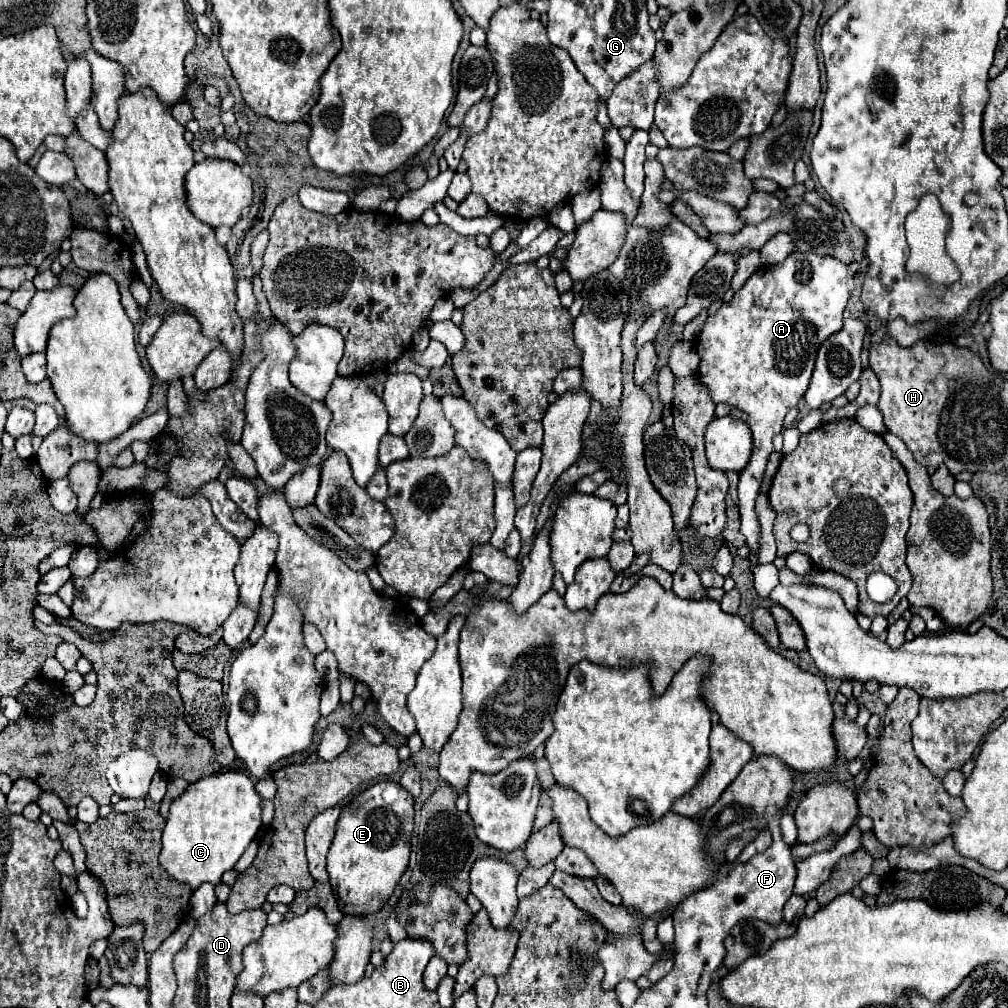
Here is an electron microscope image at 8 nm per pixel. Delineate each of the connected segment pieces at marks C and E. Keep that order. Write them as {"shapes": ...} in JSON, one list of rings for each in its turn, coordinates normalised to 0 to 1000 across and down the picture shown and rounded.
{"shapes":[[[[222,765],[214,769],[206,769],[190,777],[171,799],[165,813],[165,820],[161,824],[161,844],[159,844],[159,858],[165,866],[188,882],[196,882],[200,876],[216,878],[220,868],[234,858],[240,850],[246,836],[252,832],[260,818],[260,791],[252,783],[252,775],[246,767],[240,765]]],[[[375,775],[339,803],[325,846],[327,878],[339,906],[365,908],[385,894],[393,876],[405,862],[409,816],[411,793],[391,775]]]]}

